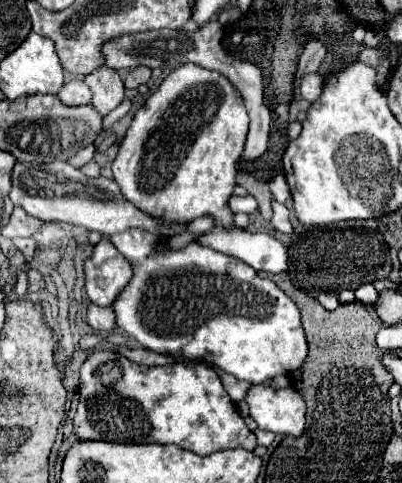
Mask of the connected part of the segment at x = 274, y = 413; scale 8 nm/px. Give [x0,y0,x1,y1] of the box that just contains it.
[245,385,305,437]

